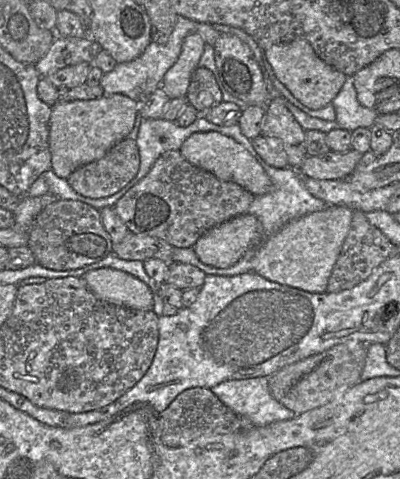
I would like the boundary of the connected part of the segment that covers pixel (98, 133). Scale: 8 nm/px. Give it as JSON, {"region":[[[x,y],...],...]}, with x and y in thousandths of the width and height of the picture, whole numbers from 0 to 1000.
{"region":[[[308,196],[258,198],[230,209],[145,211],[125,242],[125,353],[165,374],[193,351],[255,330],[288,301],[320,286],[345,223],[343,211]]]}

